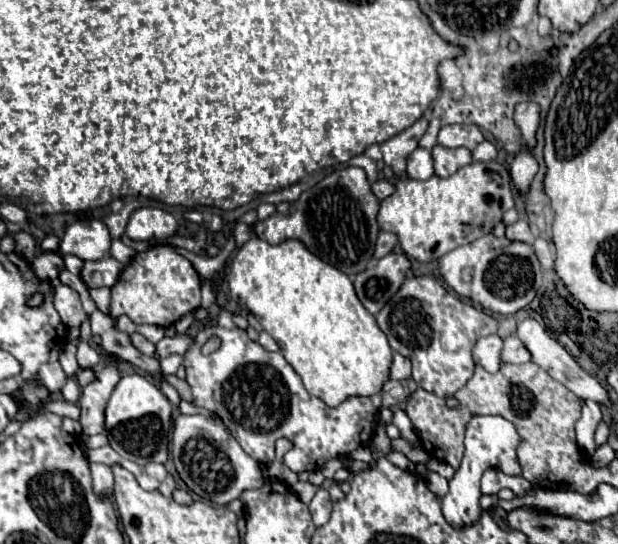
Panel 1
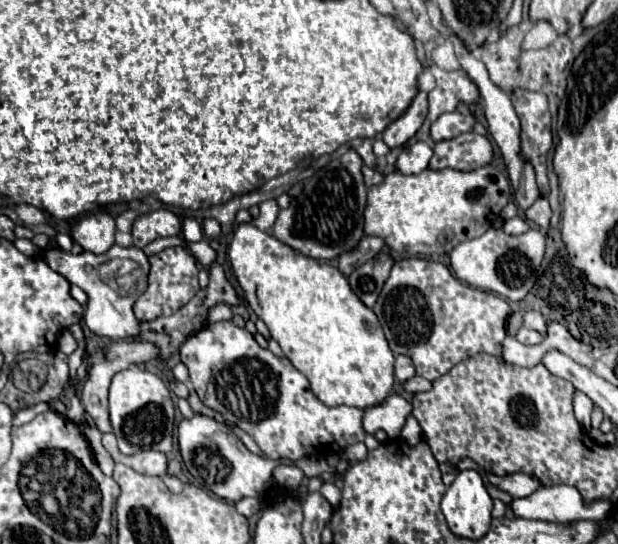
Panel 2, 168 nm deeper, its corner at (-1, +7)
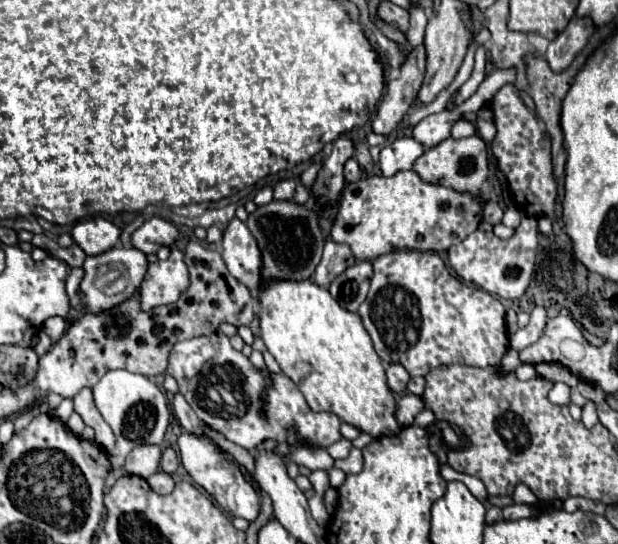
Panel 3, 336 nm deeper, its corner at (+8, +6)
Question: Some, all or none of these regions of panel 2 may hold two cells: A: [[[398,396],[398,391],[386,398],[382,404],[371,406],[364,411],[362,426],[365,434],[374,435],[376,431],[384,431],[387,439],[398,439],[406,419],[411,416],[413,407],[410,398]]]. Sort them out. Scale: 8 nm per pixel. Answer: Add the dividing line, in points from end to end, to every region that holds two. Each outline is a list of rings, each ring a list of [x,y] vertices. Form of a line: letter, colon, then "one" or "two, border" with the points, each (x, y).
A: one

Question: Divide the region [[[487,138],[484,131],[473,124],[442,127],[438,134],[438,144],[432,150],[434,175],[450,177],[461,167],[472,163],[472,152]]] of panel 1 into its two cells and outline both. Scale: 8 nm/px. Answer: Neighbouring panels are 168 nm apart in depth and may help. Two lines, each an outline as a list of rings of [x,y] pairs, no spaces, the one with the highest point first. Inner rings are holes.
[[[453,124],[441,128],[438,134],[438,144],[448,149],[465,147],[473,152],[477,145],[487,138],[484,131],[477,125]]]
[[[441,144],[435,145],[432,150],[434,162],[434,175],[439,177],[450,177],[457,173],[461,167],[466,167],[474,161],[472,151],[465,147],[448,149]]]

